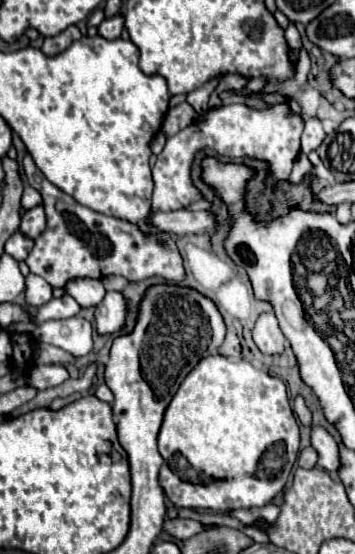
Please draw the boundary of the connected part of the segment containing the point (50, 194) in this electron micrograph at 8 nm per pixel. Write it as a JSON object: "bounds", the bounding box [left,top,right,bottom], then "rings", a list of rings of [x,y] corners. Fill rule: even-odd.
{"bounds":[23,154,185,288],"rings":[[[29,154],[23,156],[23,170],[27,182],[43,196],[43,208],[47,214],[47,230],[35,240],[35,246],[25,262],[33,274],[45,278],[53,288],[63,288],[73,278],[105,278],[109,274],[121,274],[127,280],[155,276],[165,282],[181,282],[185,278],[183,260],[171,236],[147,234],[131,222],[81,206],[69,194],[53,186]]]}

